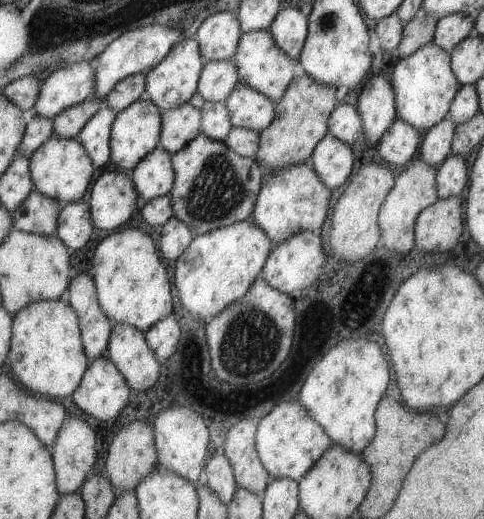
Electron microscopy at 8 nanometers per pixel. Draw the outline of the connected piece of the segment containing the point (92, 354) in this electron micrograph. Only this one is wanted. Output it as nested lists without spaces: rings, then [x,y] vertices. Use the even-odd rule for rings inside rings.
[[[91,273],[73,274],[65,298],[79,316],[83,349],[89,363],[107,355],[114,323],[99,305],[96,283]]]

